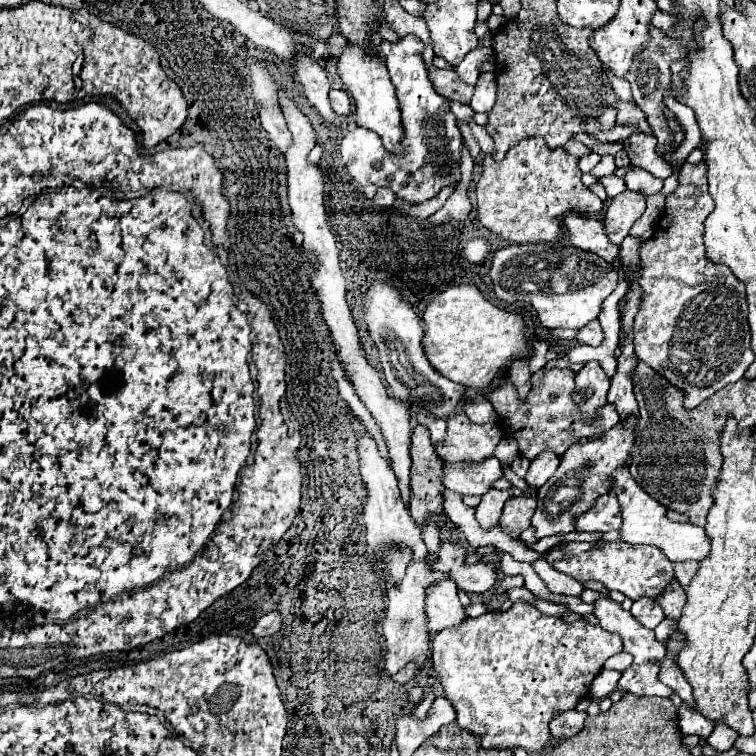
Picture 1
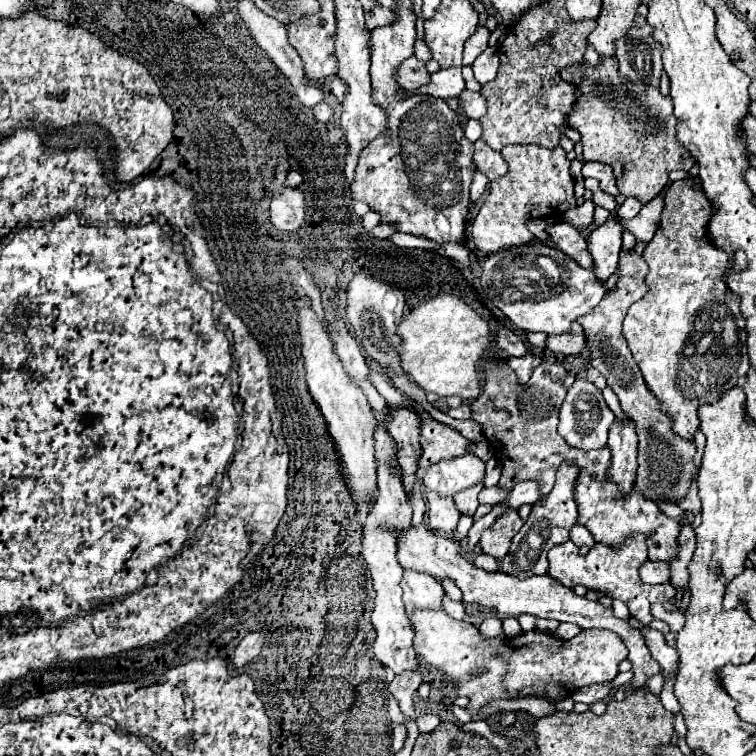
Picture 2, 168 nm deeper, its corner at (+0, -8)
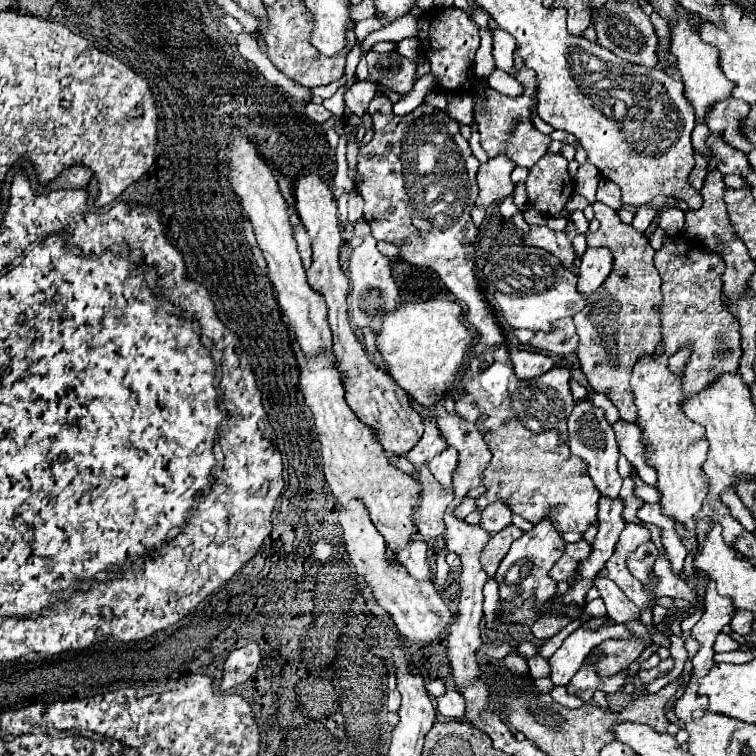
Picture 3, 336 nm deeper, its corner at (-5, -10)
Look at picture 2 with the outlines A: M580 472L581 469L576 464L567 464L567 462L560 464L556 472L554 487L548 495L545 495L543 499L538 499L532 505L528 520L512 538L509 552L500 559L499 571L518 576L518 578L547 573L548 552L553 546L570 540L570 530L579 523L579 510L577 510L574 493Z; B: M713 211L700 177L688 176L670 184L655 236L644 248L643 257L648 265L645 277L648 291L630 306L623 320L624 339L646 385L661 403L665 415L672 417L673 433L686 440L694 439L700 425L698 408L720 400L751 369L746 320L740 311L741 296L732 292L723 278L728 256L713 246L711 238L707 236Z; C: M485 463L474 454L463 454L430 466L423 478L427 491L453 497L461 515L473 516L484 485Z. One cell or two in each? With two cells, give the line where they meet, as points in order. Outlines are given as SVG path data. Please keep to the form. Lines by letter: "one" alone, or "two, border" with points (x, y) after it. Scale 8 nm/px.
A: one
B: one
C: two, border (482, 486), (476, 484), (467, 489), (460, 490), (453, 497)

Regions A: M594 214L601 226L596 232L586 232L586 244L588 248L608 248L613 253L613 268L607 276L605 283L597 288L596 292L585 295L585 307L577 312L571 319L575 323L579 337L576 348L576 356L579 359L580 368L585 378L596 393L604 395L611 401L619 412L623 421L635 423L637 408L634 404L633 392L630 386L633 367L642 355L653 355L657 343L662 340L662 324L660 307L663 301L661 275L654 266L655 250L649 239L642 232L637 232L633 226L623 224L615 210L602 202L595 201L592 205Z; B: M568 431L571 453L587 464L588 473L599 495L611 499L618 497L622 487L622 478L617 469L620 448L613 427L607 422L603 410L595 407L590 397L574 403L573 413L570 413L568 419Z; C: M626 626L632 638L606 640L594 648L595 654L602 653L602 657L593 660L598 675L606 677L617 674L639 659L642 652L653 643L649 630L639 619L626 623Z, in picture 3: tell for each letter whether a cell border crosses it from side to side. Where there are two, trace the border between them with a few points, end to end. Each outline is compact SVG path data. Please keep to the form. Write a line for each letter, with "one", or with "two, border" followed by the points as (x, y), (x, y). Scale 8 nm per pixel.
A: one
B: one
C: one

